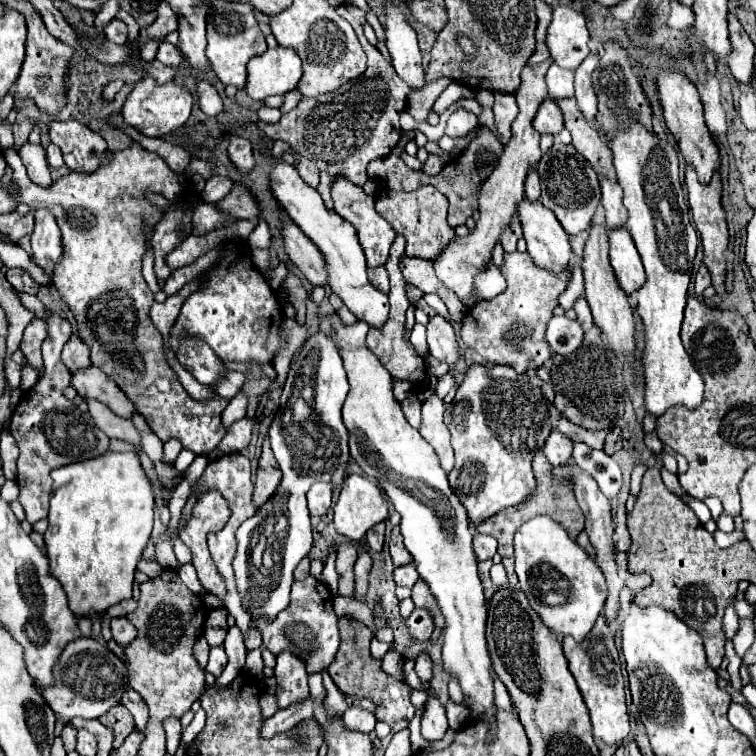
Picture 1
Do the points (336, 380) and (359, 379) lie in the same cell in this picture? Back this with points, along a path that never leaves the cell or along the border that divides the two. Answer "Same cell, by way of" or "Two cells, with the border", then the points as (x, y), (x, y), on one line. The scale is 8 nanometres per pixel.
Two cells, with the border (320, 330), (324, 330), (329, 334), (334, 333), (337, 337), (336, 345), (347, 373), (349, 393), (342, 409), (342, 419), (349, 435)

